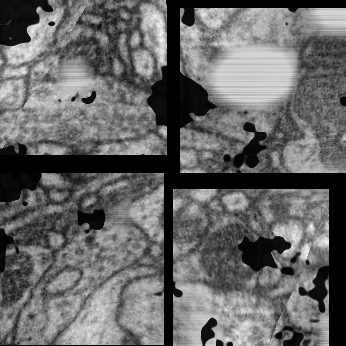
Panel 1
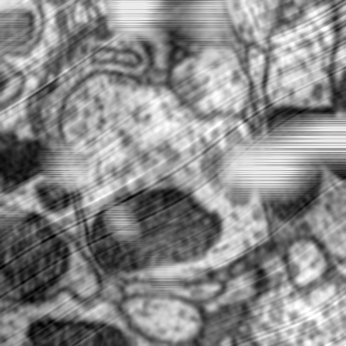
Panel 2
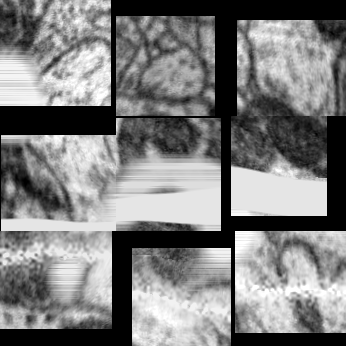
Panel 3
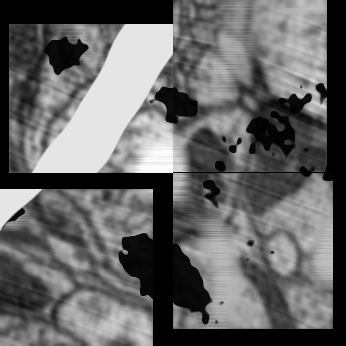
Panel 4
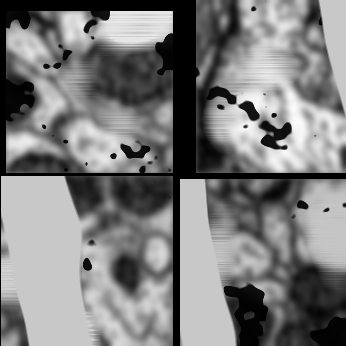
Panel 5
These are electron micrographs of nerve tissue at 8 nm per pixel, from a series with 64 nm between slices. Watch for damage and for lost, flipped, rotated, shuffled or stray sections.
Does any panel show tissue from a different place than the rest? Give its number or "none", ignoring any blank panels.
1

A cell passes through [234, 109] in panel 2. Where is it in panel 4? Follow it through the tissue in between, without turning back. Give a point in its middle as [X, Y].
[212, 82]

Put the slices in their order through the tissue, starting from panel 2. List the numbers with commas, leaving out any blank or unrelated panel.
2, 5, 3, 4

